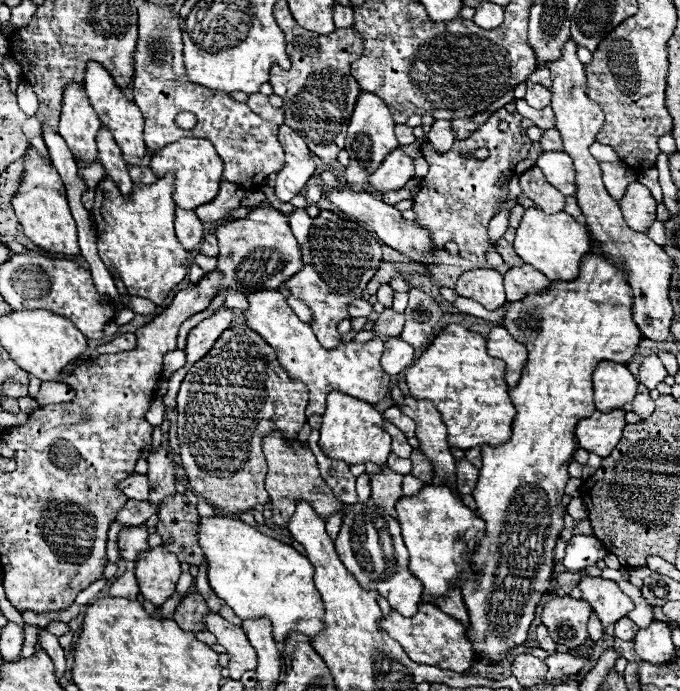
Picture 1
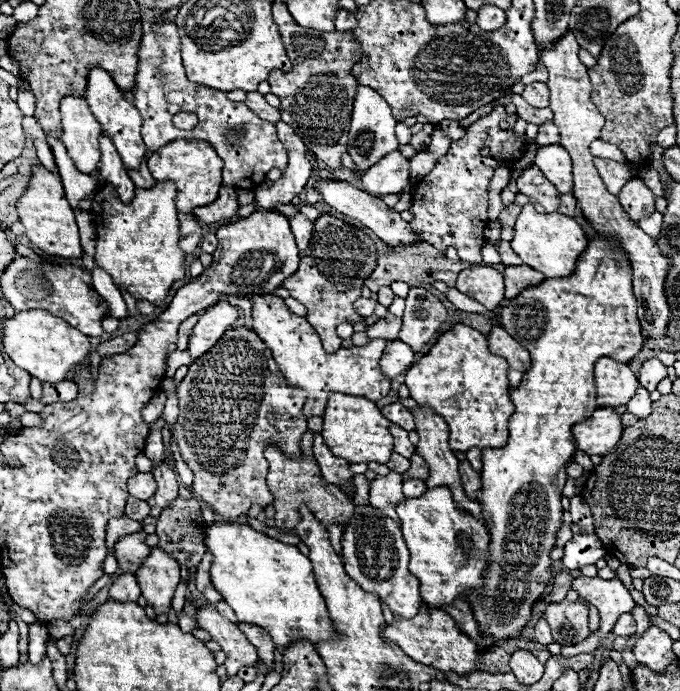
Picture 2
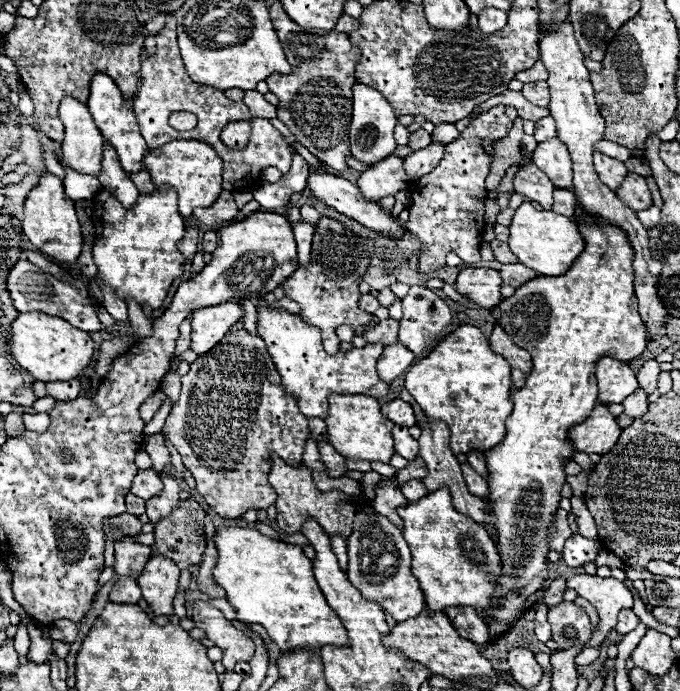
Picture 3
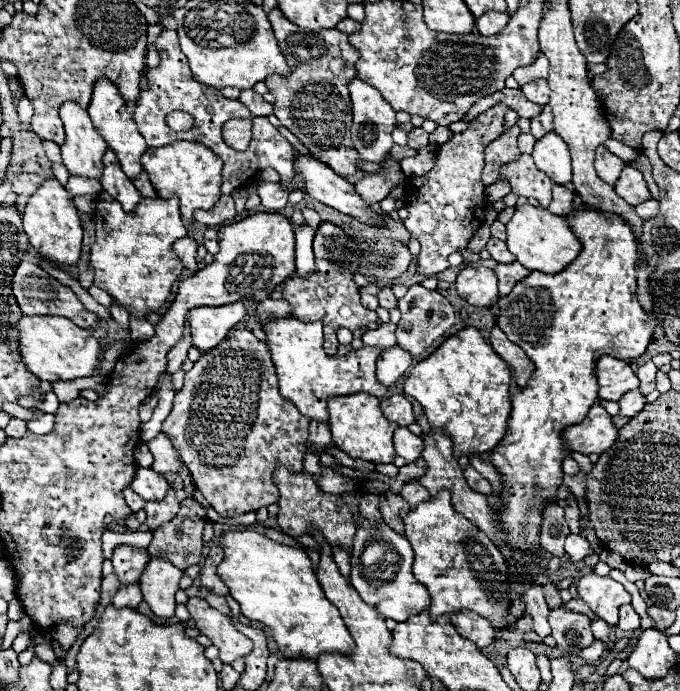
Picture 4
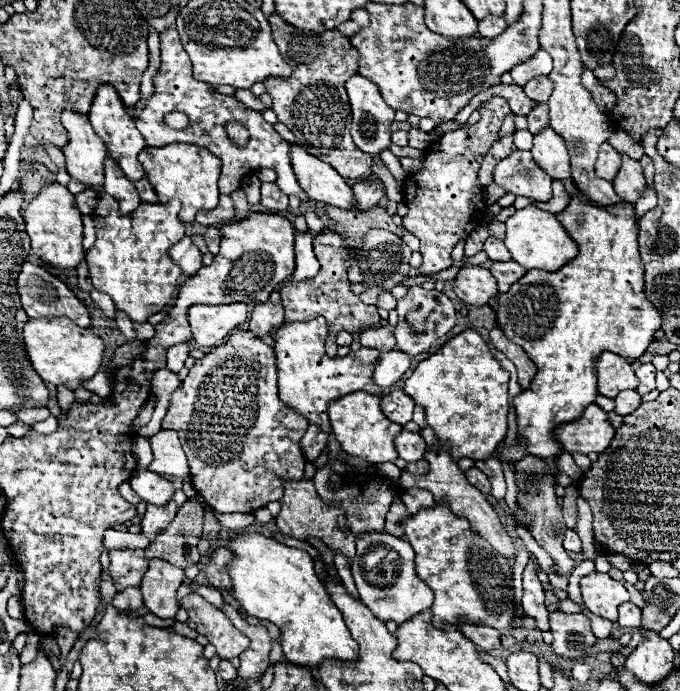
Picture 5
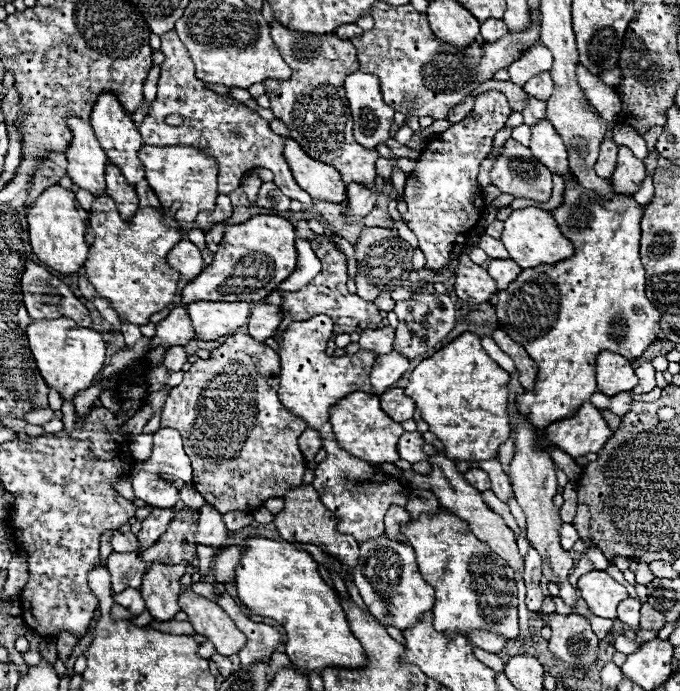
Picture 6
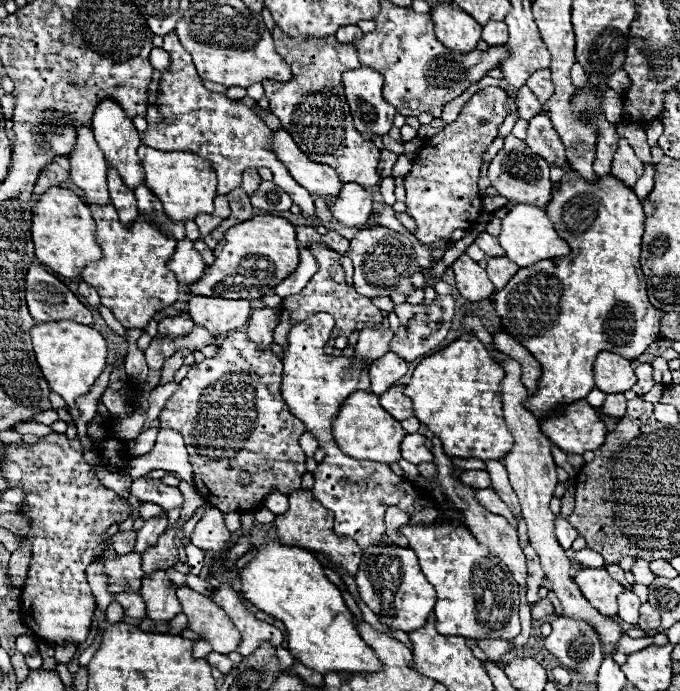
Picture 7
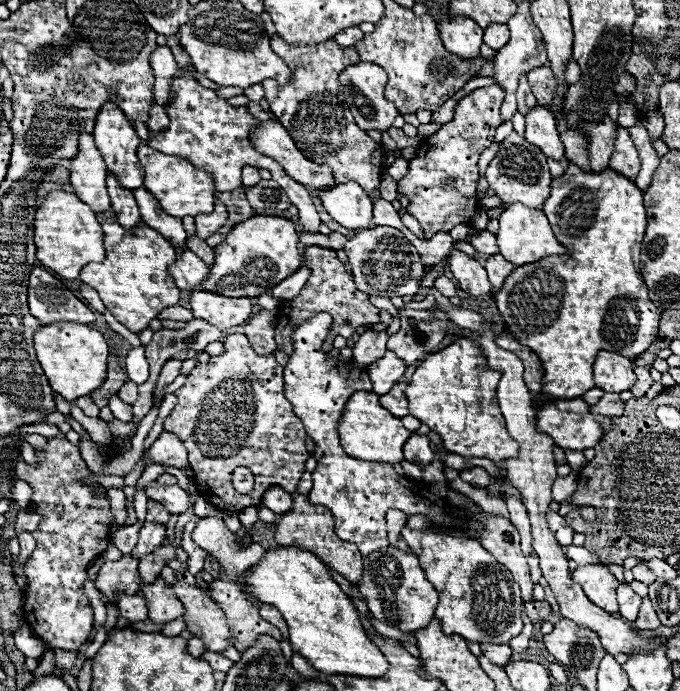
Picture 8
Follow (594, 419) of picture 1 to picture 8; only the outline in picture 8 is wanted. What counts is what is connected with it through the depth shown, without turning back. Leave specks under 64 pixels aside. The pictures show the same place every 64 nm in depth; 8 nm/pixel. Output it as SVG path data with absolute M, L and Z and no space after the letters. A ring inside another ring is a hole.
M556 400L540 402L536 416L538 432L552 436L554 444L564 450L586 450L602 438L602 428L594 420L584 400L578 400L574 410L560 410Z

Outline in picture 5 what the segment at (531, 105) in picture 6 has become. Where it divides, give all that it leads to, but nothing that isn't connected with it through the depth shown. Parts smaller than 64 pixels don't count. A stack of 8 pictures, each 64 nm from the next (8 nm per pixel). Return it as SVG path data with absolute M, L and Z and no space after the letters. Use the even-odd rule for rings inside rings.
M538 102L526 118L528 118L528 130L536 134L536 130L542 130L544 126L548 126L548 104Z

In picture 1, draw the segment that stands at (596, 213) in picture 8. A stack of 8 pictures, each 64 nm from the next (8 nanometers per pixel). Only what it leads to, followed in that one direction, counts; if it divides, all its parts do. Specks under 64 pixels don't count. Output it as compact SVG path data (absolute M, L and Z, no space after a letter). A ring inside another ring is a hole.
M596 250L582 258L580 274L576 280L554 280L548 290L540 294L528 294L526 298L512 302L506 310L502 326L528 348L528 362L522 370L518 386L510 388L510 400L516 406L512 422L512 436L502 446L482 446L482 468L478 486L472 496L476 500L480 518L486 522L486 536L476 550L476 582L464 582L460 586L472 630L466 632L478 658L502 660L504 654L524 644L534 608L548 592L554 568L554 546L564 528L566 506L562 504L564 486L568 482L568 464L578 448L574 428L582 418L596 412L592 392L592 372L598 362L612 360L626 364L642 340L638 326L632 320L632 288L626 280L626 272L608 262L608 258Z

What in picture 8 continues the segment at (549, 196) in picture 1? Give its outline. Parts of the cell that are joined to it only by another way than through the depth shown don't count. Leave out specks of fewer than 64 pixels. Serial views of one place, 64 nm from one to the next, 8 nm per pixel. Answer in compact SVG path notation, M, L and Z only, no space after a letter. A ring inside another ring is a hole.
M512 130L512 134L504 138L504 142L500 142L500 150L486 170L486 180L504 204L522 202L528 208L540 208L550 194L552 176L548 172L546 156L536 146L532 146L524 136Z

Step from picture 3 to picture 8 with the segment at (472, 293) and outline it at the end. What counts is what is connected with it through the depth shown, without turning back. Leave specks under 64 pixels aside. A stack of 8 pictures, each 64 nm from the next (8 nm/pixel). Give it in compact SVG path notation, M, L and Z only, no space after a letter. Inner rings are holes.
M452 250L448 256L448 266L454 278L458 280L458 288L468 292L470 296L484 296L492 292L486 270L480 266L476 258L470 258L460 250Z

